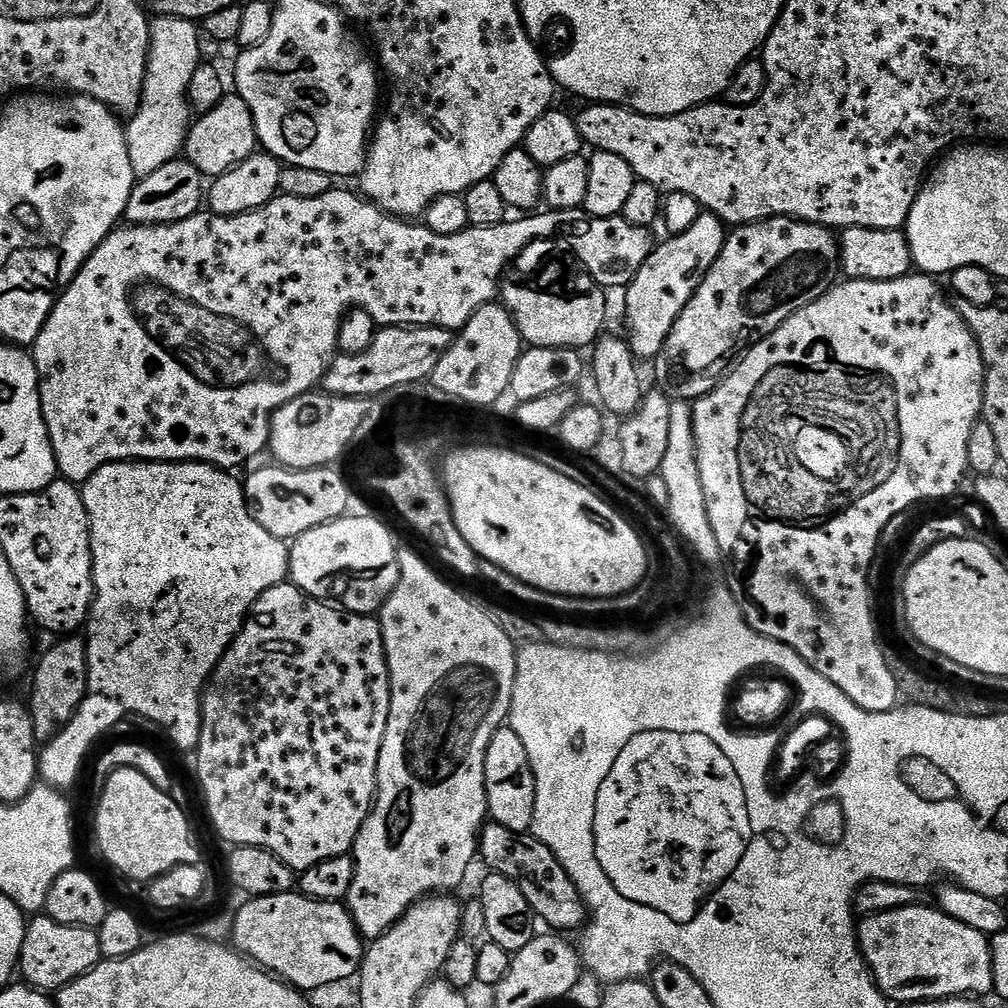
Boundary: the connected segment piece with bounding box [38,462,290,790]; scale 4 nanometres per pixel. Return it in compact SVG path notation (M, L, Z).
M121 462L107 464L95 472L82 485L84 505L88 511L88 535L92 538L92 611L86 621L86 647L88 650L88 693L78 706L74 718L59 734L47 741L38 752L38 776L51 788L69 790L80 776L80 767L84 764L84 748L92 748L99 736L104 736L127 712L137 712L156 724L161 724L168 731L168 736L181 748L191 753L200 745L200 706L208 678L218 666L225 650L234 642L242 630L248 613L252 611L258 598L274 586L289 579L289 545L279 540L270 530L257 522L252 516L248 500L244 496L243 483L235 480L228 470L213 468L211 464L199 462Z

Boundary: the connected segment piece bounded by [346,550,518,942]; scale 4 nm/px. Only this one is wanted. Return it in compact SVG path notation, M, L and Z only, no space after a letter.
M400 552L400 577L398 586L388 596L378 613L380 633L384 643L384 653L388 659L388 673L392 683L390 698L390 718L386 722L386 734L382 742L382 750L378 758L378 774L376 775L376 798L372 801L372 811L369 812L356 843L350 853L356 861L354 882L350 886L350 894L346 907L361 937L371 942L379 938L383 932L393 928L406 915L412 905L433 894L448 894L468 876L468 867L478 856L478 837L480 829L489 819L488 799L486 798L486 750L490 746L490 738L502 727L505 727L512 711L514 698L514 678L516 677L517 645L493 622L491 615L484 612L472 600L467 600L456 588L451 588L422 557L416 552Z

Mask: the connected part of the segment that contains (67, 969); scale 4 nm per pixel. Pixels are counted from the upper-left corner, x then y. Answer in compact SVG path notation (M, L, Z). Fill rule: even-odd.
M40 914L27 921L18 972L28 979L25 981L31 987L51 994L85 976L101 959L100 933L97 929L66 926L62 922L54 922L47 914Z

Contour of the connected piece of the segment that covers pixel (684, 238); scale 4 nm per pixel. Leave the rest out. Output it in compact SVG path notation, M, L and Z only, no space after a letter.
M701 211L700 217L685 233L669 235L665 244L657 243L642 262L638 274L628 283L626 325L632 331L630 343L641 361L651 361L663 352L664 343L678 322L678 314L686 310L690 298L698 290L702 278L714 266L726 239L726 225L713 212Z

